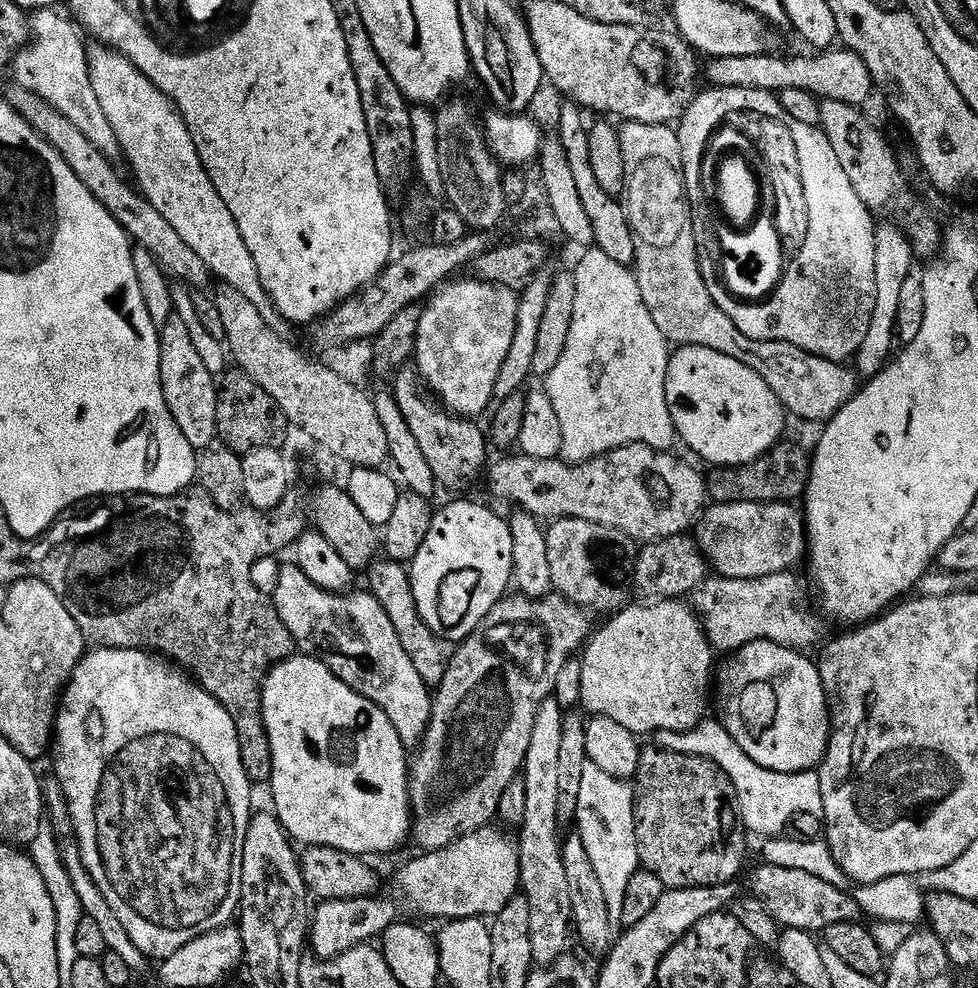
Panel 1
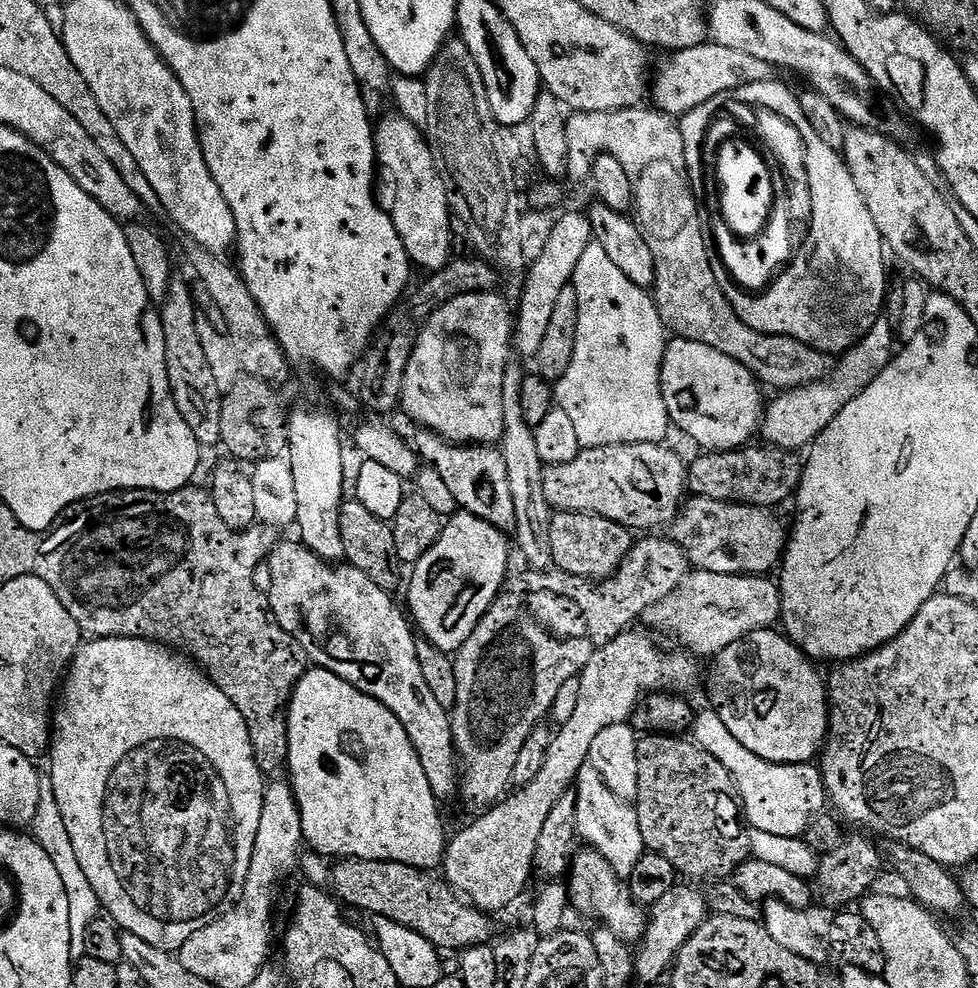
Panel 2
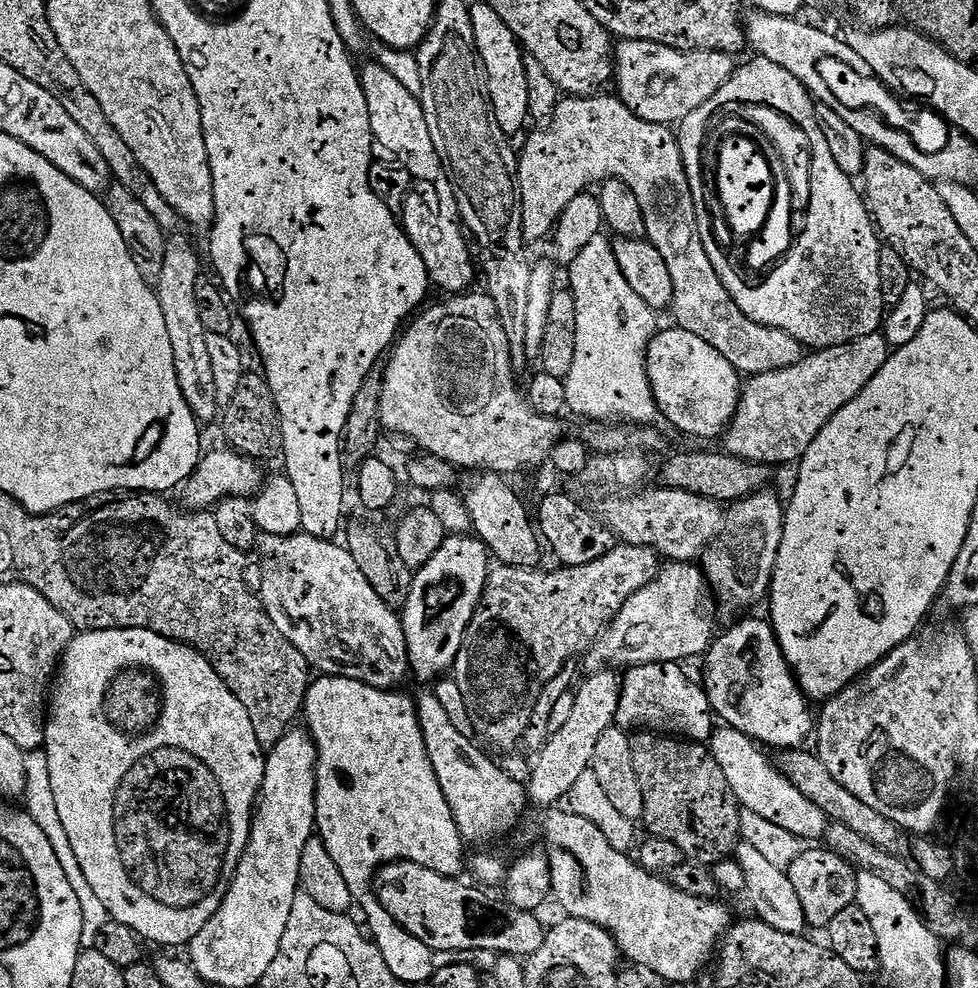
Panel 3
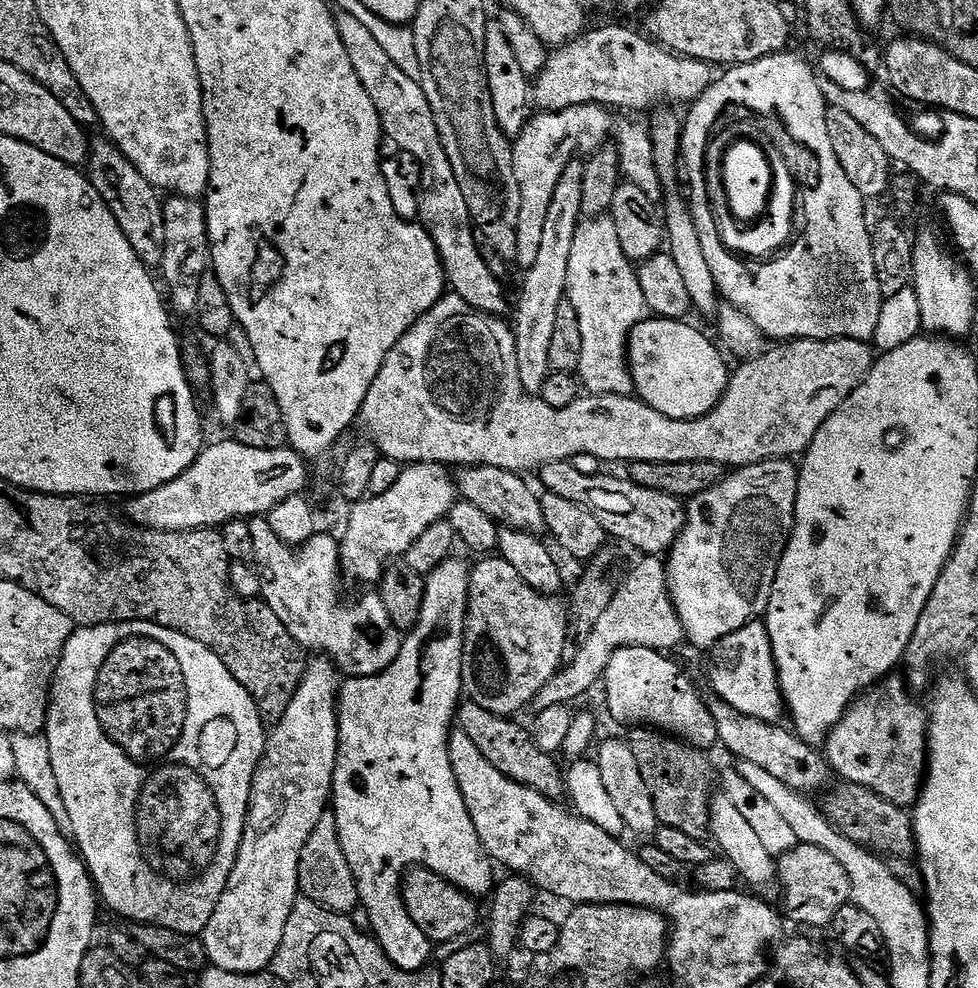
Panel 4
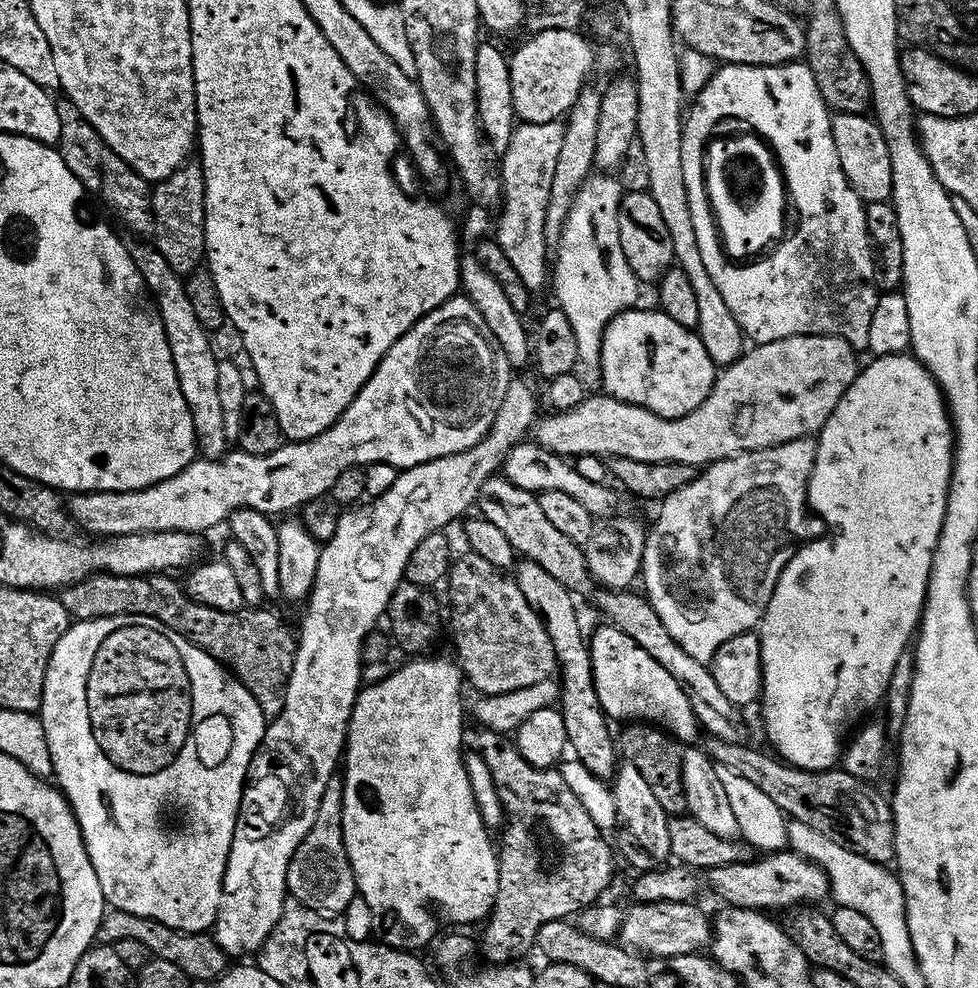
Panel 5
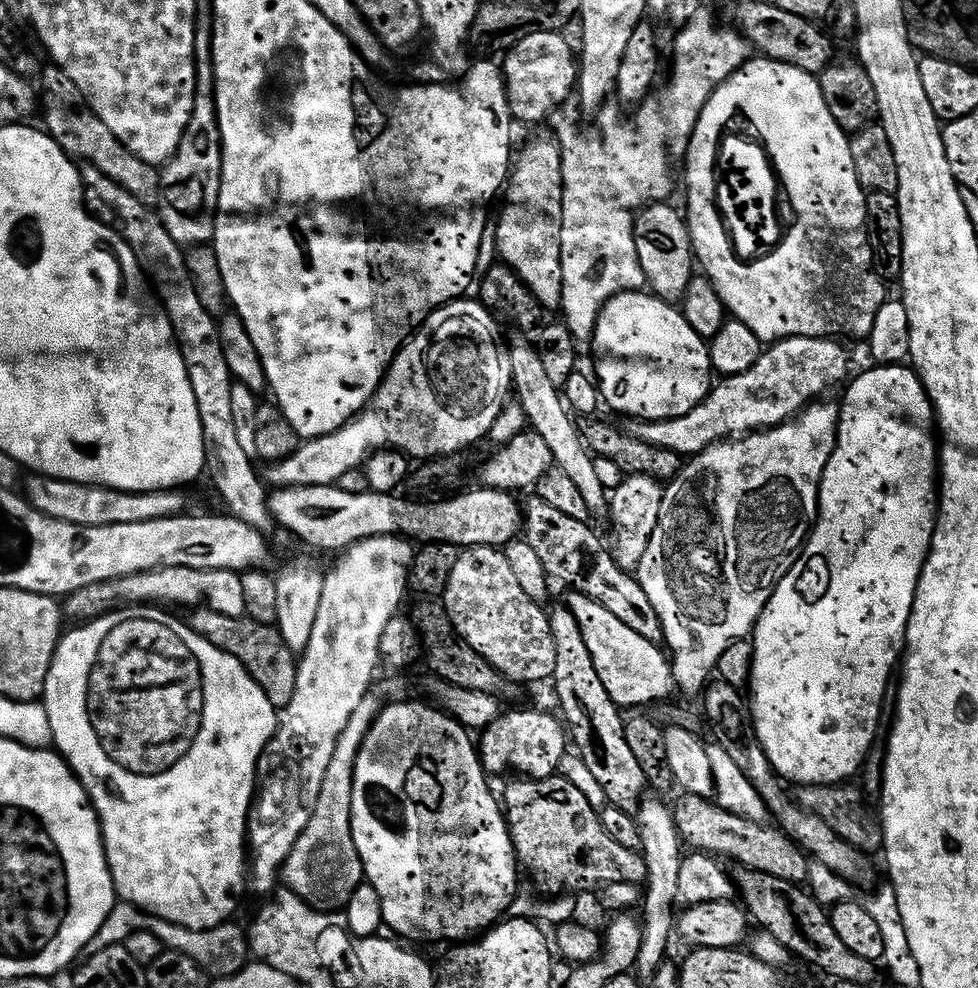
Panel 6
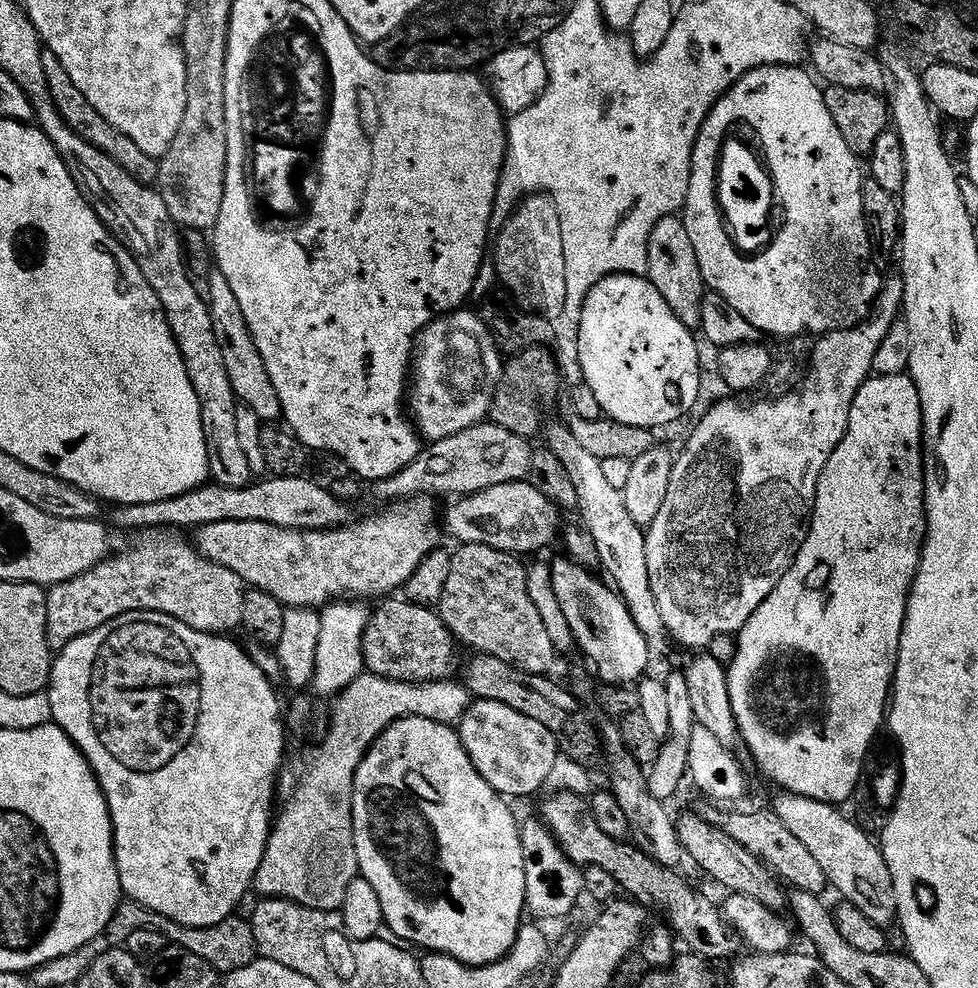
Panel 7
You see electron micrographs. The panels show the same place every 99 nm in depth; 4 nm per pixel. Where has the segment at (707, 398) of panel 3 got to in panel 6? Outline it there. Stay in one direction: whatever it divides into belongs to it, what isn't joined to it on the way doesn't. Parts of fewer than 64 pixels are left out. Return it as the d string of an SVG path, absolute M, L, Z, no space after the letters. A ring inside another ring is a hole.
M647 291L623 292L607 300L590 344L604 356L594 371L603 403L633 421L673 420L690 414L713 387L705 337L692 329L679 307Z

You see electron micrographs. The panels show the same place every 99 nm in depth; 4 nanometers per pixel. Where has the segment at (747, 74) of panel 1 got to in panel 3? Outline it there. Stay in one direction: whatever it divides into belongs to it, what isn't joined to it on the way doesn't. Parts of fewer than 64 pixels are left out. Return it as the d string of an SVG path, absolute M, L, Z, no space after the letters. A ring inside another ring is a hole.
M620 40L614 48L614 88L638 118L651 124L676 126L730 82L738 67L732 60L731 52L683 52L649 40Z

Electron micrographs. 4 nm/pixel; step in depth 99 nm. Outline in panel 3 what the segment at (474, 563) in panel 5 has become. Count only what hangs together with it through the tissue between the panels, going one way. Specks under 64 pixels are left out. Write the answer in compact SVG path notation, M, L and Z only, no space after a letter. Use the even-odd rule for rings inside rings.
M623 542L617 543L602 558L586 562L586 566L556 566L553 572L497 563L489 571L480 605L462 638L454 665L454 679L472 717L473 729L480 731L496 748L519 745L542 688L568 660L587 653L628 599L656 579L661 567L662 558L654 549Z

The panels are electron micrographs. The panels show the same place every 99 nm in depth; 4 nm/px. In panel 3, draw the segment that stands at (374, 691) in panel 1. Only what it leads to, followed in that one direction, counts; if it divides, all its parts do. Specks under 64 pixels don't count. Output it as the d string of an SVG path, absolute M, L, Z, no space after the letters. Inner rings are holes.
M297 534L294 536L261 535L258 541L258 553L259 552L260 557L258 557L258 563L262 570L262 590L258 595L260 601L264 604L266 614L270 614L270 622L274 622L274 626L278 626L278 630L282 635L308 659L309 665L311 665L317 673L325 676L345 676L346 678L357 680L363 684L369 684L375 688L387 688L389 690L400 686L400 683L402 683L404 679L409 679L408 637L406 635L405 625L393 608L386 602L382 602L382 598L378 598L378 594L374 594L374 586L370 586L366 574L362 574L358 562L354 562L354 558L350 555L347 547L345 547L343 543L331 544L330 541L323 540L320 534ZM428 690L418 696L418 715L420 725L424 731L424 741L430 754L430 760L434 766L434 772L438 774L438 784L442 786L442 792L446 794L446 802L450 802L450 810L454 814L454 822L458 822L458 830L464 835L469 845L488 846L491 840L512 832L520 824L524 816L524 807L529 807L530 801L523 783L520 784L512 776L507 776L478 745L471 739L469 733L458 730L454 722L450 722L442 702L438 702L435 691Z

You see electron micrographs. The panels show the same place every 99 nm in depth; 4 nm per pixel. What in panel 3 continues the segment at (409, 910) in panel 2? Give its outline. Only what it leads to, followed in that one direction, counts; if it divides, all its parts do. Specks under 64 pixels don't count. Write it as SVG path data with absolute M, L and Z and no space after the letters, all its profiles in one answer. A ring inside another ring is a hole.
M401 860L395 864L385 864L376 874L374 891L389 914L418 942L426 942L433 953L436 952L472 952L477 948L480 952L492 952L501 956L518 956L527 958L542 950L542 942L546 942L548 928L539 920L536 912L514 909L503 899L495 900L487 896L483 887L475 883L463 884L463 879L448 876L444 872L435 872L426 866L418 866L409 860Z

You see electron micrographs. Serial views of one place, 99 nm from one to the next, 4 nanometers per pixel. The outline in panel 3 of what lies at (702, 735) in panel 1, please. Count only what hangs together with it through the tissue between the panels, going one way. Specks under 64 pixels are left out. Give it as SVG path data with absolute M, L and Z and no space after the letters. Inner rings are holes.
M720 726L712 733L710 741L712 757L722 766L726 774L726 782L730 782L730 790L740 802L741 809L761 815L766 822L774 822L774 826L782 826L790 834L800 837L801 841L819 841L828 831L830 823L827 816L798 786L794 786L783 774L779 767L772 764L763 756L755 740L742 734L736 728Z

